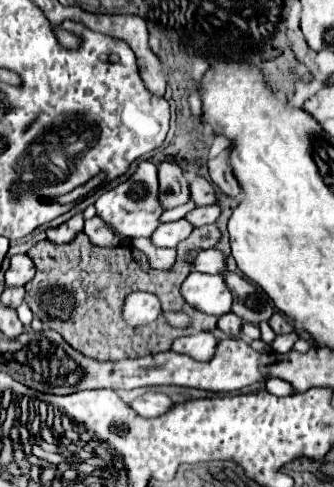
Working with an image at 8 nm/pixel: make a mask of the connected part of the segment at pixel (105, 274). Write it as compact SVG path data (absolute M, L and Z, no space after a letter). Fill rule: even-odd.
M216 225L194 229L188 239L178 245L176 265L170 271L156 271L148 265L146 257L136 247L94 247L84 233L74 243L56 245L46 241L30 247L28 257L36 265L36 275L26 283L26 303L32 313L50 329L58 331L64 341L86 357L98 361L120 361L156 355L170 349L170 343L182 335L194 335L200 331L212 331L218 317L194 311L180 295L182 279L192 271L192 265L184 259L190 249L214 247L220 231ZM132 291L148 291L158 295L162 311L180 311L190 315L190 325L184 329L168 325L166 317L160 315L150 327L132 329L122 319L122 301Z

